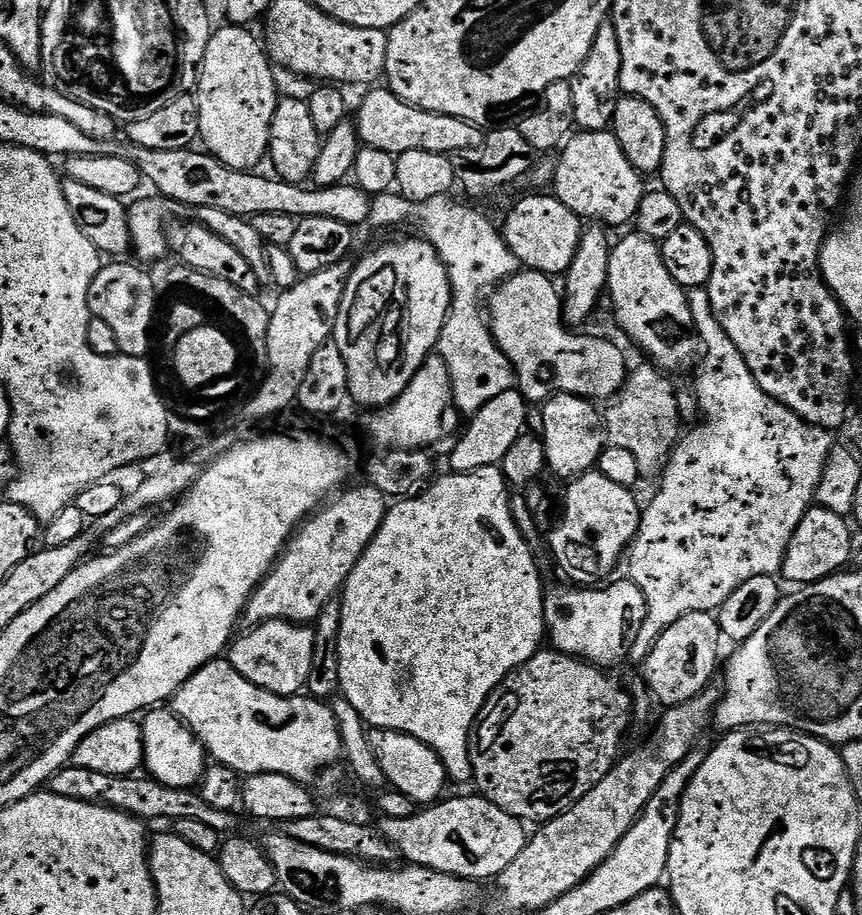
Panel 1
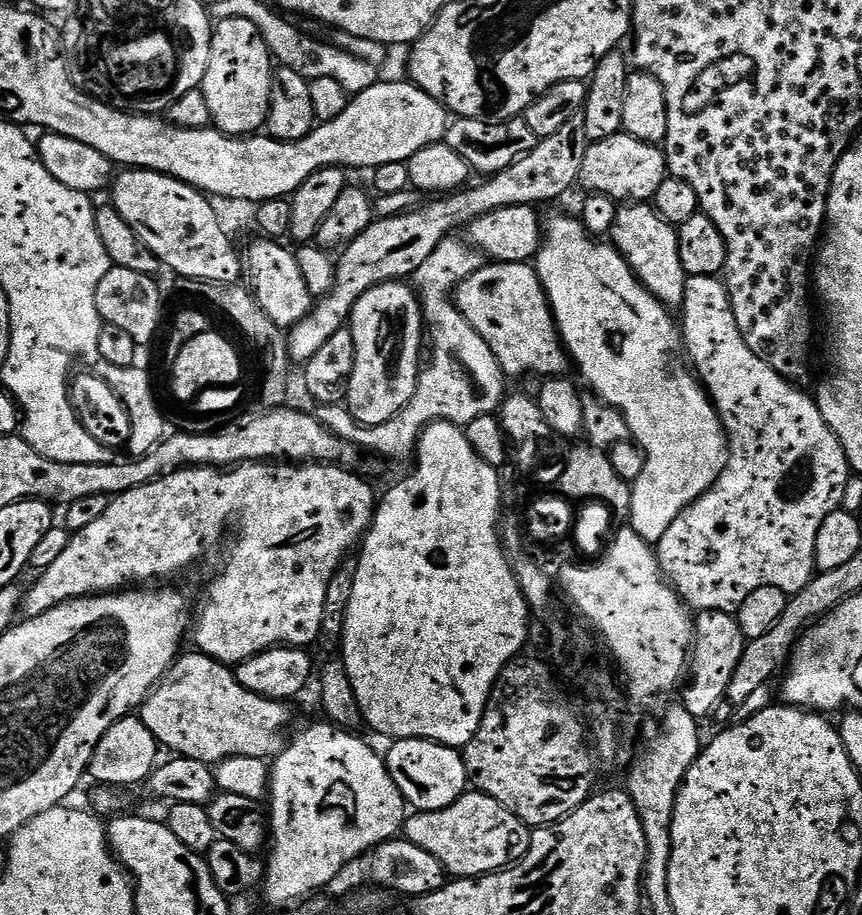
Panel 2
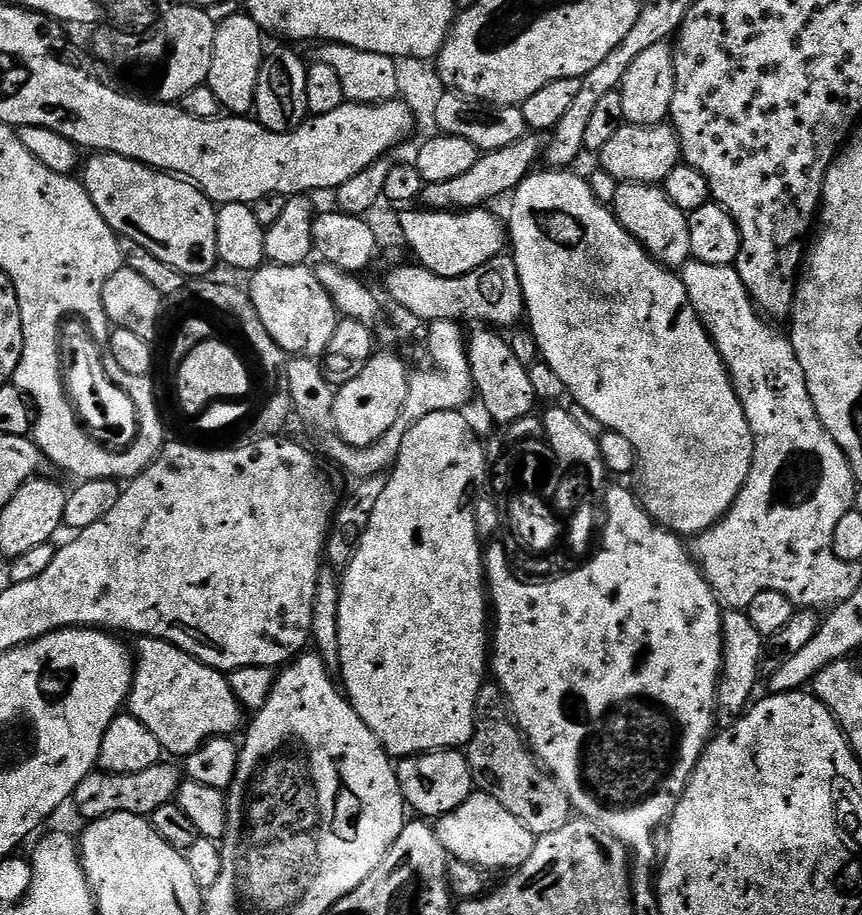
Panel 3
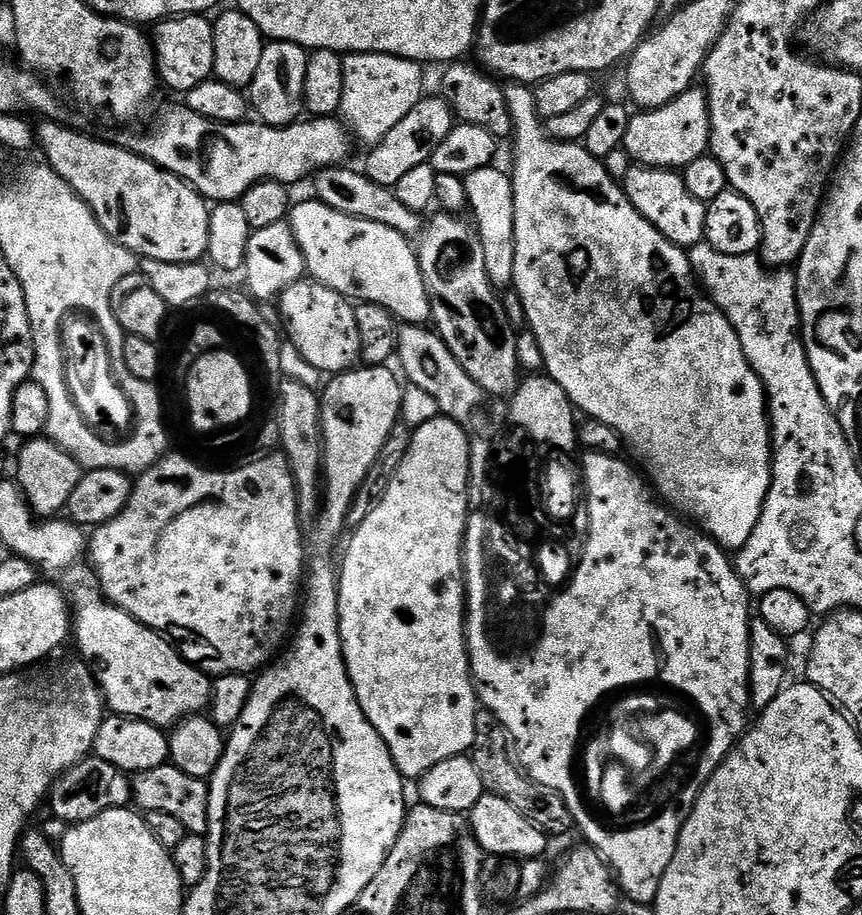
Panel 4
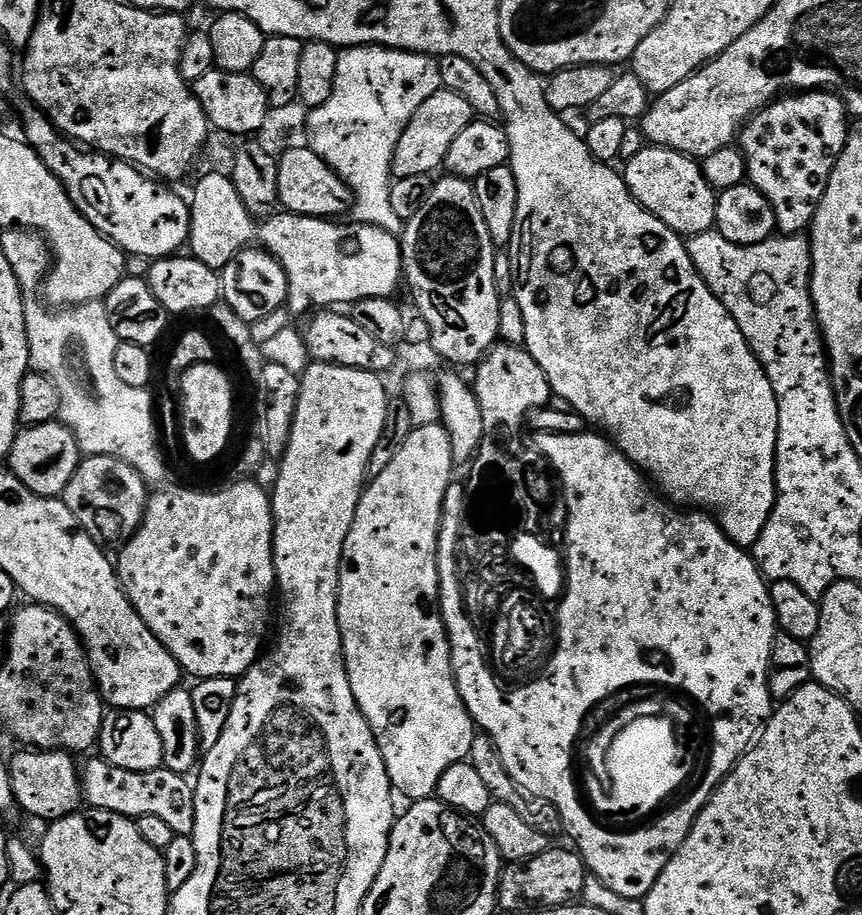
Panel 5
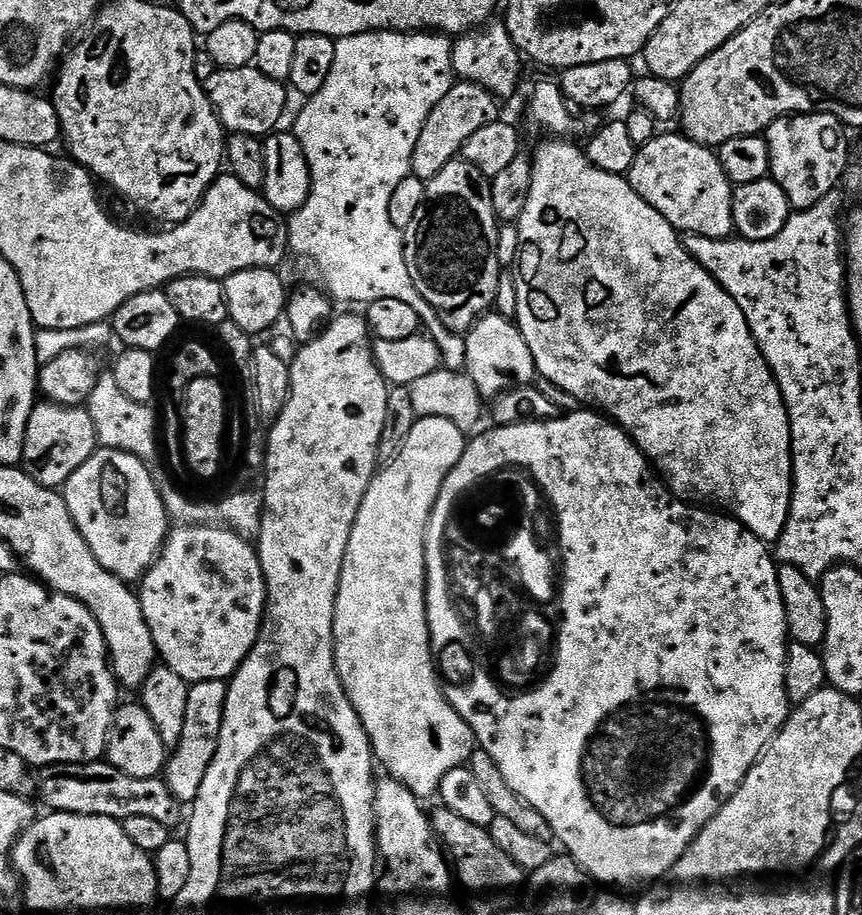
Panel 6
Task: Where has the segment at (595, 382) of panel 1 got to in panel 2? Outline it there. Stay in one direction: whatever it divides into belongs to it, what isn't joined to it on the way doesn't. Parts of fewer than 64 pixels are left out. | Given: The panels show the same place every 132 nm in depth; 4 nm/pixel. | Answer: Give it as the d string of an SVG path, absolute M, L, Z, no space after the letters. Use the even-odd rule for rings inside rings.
M485 263L466 278L454 293L454 303L474 330L494 350L505 377L519 378L533 372L545 378L563 377L570 368L570 357L560 341L548 295L531 263Z

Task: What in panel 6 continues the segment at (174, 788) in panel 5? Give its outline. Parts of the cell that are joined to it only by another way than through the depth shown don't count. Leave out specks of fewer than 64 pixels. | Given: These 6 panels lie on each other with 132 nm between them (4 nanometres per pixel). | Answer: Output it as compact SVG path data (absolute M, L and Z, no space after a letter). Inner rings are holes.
M97 762L94 764L55 764L49 768L41 768L35 773L34 788L49 805L53 812L69 812L79 816L109 816L118 821L134 818L139 814L141 818L154 818L157 822L175 826L180 820L182 805L174 798L163 778L130 778L130 774L122 774L113 764Z

